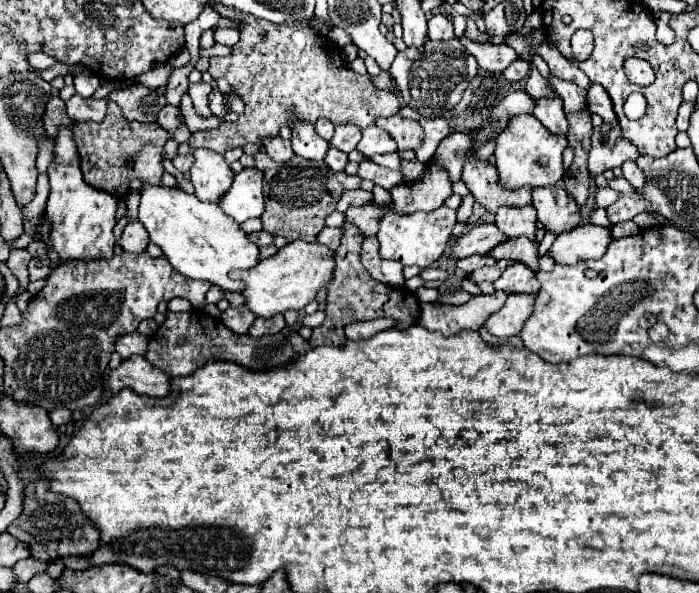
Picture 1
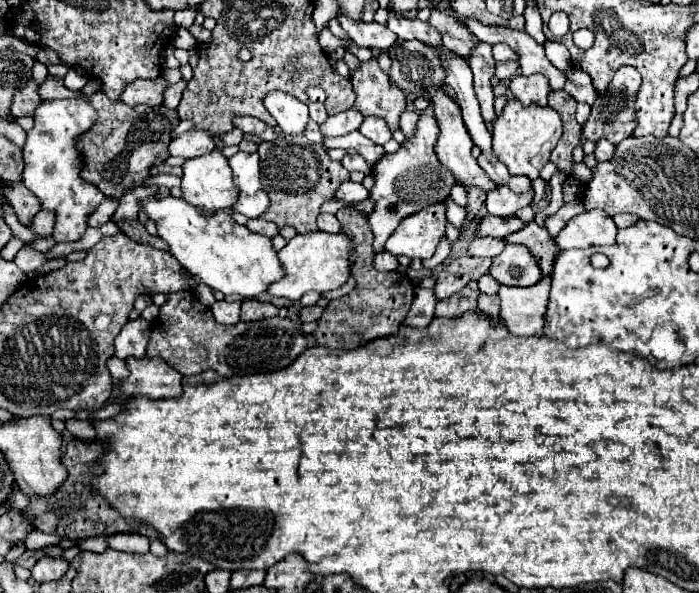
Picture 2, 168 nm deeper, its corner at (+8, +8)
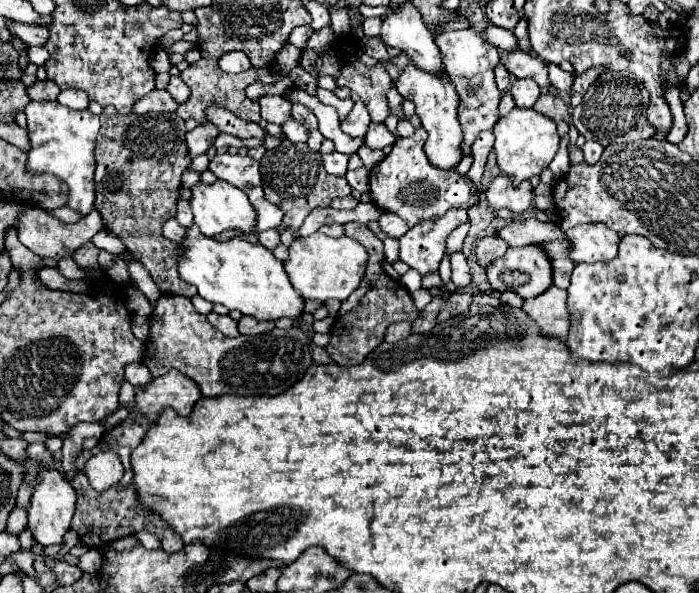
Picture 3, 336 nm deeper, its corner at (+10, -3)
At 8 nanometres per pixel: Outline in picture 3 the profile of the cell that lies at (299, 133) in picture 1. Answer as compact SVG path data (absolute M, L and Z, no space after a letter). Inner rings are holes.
M264 95L260 97L260 115L268 123L284 125L288 119L292 119L292 103L286 101L280 95Z

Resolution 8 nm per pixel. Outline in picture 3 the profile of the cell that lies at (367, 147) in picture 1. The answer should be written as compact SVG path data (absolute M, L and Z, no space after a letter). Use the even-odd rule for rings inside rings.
M370 123L368 133L364 137L364 145L368 145L370 149L384 149L386 145L392 145L394 141L396 137L384 125L378 125L378 123Z

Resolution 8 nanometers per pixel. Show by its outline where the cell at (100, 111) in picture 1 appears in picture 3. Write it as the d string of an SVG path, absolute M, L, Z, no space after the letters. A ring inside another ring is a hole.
M46 79L46 81L36 81L32 87L26 89L26 93L32 101L56 101L60 89L56 87L56 83Z

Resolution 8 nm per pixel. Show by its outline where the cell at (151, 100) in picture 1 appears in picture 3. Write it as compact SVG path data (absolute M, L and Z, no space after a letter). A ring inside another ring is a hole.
M150 91L148 95L144 95L142 99L138 99L134 103L134 113L138 115L144 115L144 113L168 113L168 111L176 111L178 109L178 103L170 97L168 91Z

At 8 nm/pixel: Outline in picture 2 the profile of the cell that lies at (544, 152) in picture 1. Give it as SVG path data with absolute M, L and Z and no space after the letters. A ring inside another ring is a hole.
M510 100L492 128L494 128L492 130L494 154L500 158L502 164L508 166L510 174L528 176L530 180L538 178L540 170L550 158L550 152L554 150L556 142L562 136L562 120L558 112L554 112L554 108L536 104L526 106L520 100Z

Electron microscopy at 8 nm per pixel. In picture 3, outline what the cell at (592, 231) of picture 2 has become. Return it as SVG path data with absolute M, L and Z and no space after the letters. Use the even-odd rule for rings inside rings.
M590 223L590 225L580 225L572 227L566 233L566 239L570 243L568 257L574 263L586 261L586 263L596 263L596 261L610 261L618 255L618 233L604 227L602 223Z

